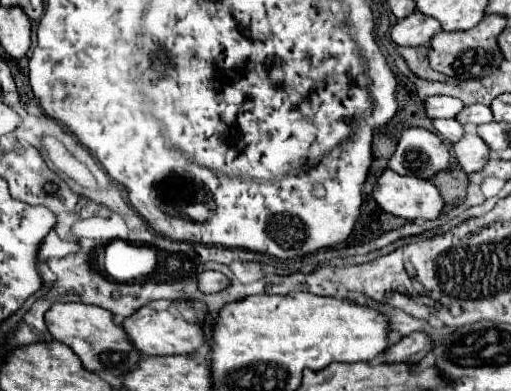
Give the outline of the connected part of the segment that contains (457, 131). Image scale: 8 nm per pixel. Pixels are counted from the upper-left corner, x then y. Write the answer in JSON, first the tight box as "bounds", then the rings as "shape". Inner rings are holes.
{"bounds":[433,118,465,142],"shape":[[[449,118],[449,120],[433,120],[433,126],[449,142],[457,142],[463,136],[463,132],[465,132],[465,128],[453,118]]]}

